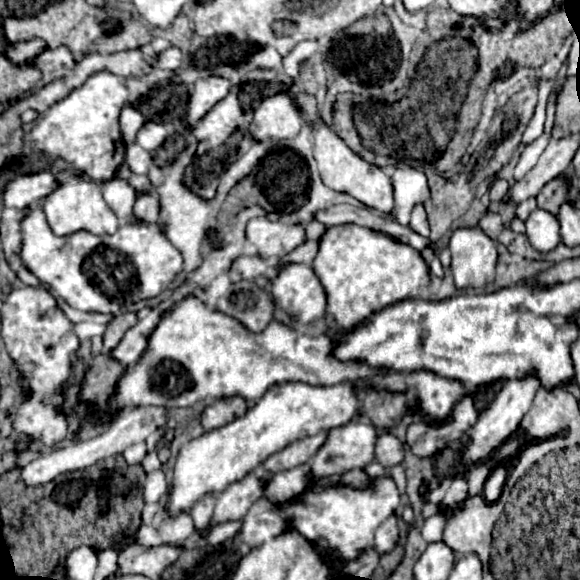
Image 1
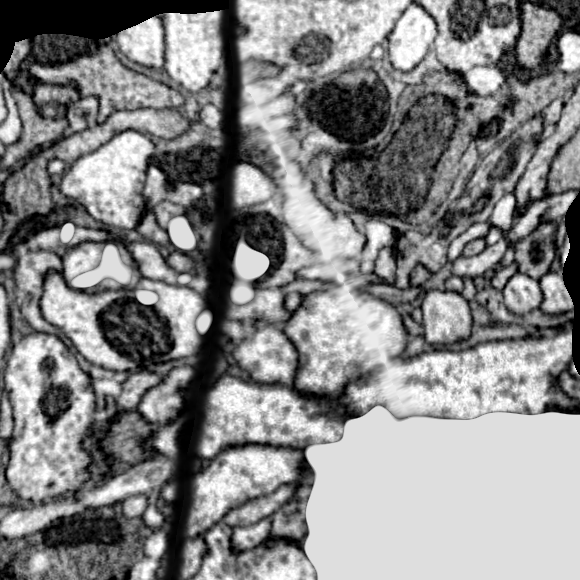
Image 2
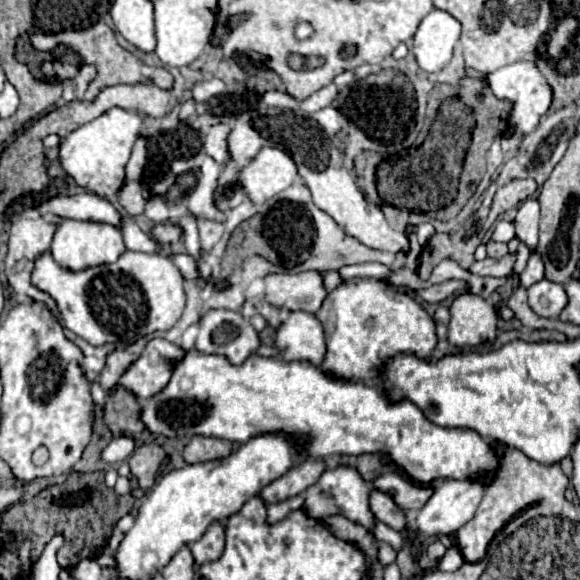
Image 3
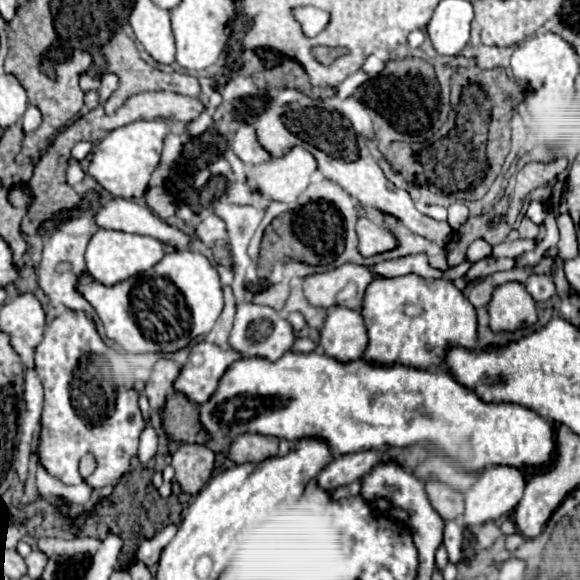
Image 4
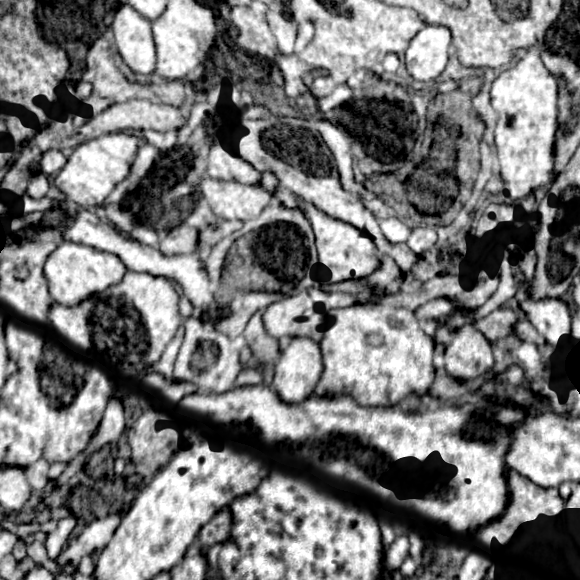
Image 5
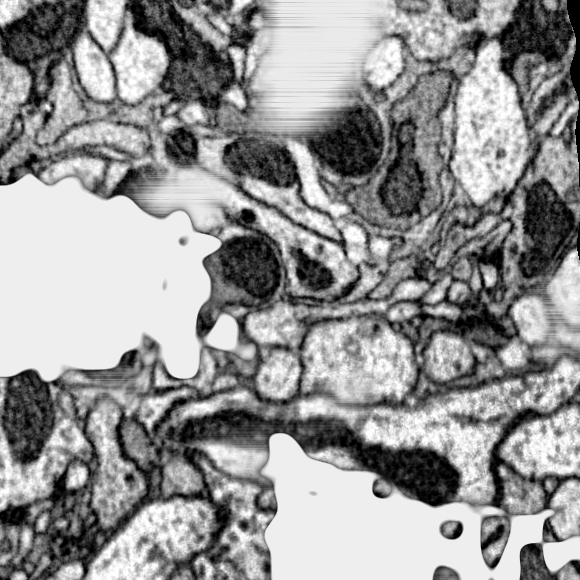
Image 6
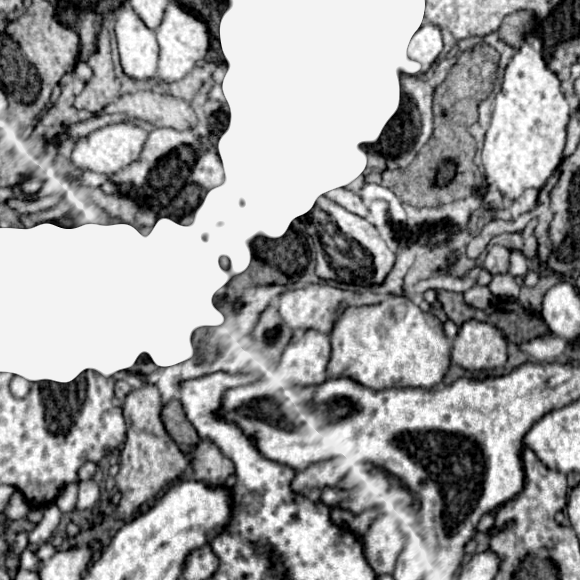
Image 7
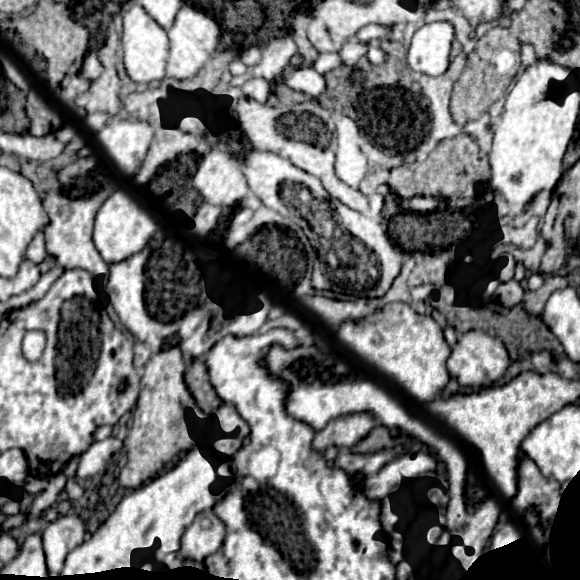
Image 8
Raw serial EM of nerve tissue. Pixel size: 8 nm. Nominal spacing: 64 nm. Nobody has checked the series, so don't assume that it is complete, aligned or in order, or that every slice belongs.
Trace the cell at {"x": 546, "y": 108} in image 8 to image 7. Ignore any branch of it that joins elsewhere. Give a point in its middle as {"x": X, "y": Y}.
{"x": 526, "y": 144}

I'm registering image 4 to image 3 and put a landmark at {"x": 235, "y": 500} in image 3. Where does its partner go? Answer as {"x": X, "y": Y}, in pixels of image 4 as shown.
{"x": 285, "y": 495}

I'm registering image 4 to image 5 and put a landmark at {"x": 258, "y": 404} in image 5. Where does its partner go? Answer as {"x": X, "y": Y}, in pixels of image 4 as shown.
{"x": 313, "y": 371}

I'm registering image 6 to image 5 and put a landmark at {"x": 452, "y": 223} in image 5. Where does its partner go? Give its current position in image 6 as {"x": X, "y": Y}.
{"x": 418, "y": 226}

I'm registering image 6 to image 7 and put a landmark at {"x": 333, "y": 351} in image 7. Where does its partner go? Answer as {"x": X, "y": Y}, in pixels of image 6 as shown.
{"x": 306, "y": 373}

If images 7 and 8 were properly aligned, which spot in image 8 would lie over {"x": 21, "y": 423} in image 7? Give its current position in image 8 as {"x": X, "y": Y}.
{"x": 31, "y": 385}

